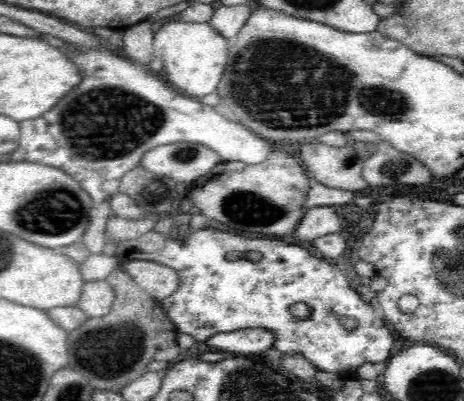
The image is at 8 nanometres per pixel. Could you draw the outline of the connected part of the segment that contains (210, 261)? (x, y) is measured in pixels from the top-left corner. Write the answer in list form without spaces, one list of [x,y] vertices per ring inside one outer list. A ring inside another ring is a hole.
[[[210,224],[209,226],[214,226],[214,228],[202,228],[202,230],[194,230],[194,232],[189,232],[188,228],[176,230],[174,233],[170,235],[164,235],[160,232],[155,232],[152,230],[146,234],[143,234],[141,237],[135,238],[134,240],[121,240],[116,242],[116,251],[115,257],[120,261],[128,261],[130,260],[150,260],[152,262],[157,262],[158,264],[163,264],[164,266],[169,266],[172,270],[176,271],[176,274],[179,278],[178,288],[166,298],[163,298],[159,304],[164,307],[166,314],[168,315],[169,321],[174,323],[177,332],[184,332],[184,334],[190,334],[195,342],[204,342],[204,340],[208,340],[210,336],[214,336],[214,334],[218,334],[218,332],[236,332],[237,330],[242,330],[245,328],[266,328],[272,333],[276,334],[276,342],[272,344],[278,352],[281,354],[296,352],[302,353],[306,359],[310,361],[310,363],[314,364],[317,370],[322,370],[324,372],[337,372],[343,378],[343,380],[348,380],[351,378],[350,375],[346,375],[344,372],[352,372],[357,368],[360,368],[364,362],[372,362],[372,364],[376,364],[376,362],[384,362],[389,358],[390,350],[392,350],[392,336],[390,336],[390,330],[387,327],[387,323],[384,319],[379,319],[374,317],[374,310],[372,309],[372,305],[370,302],[364,301],[360,295],[358,295],[358,291],[352,290],[350,288],[350,284],[348,284],[348,280],[346,280],[346,276],[338,270],[338,268],[330,263],[326,263],[319,257],[313,256],[308,250],[304,250],[304,247],[300,245],[296,246],[290,240],[284,239],[282,242],[280,240],[264,240],[264,238],[247,238],[243,236],[238,236],[236,232],[226,232],[226,230],[220,230],[220,227],[216,225]],[[249,250],[256,250],[256,252],[260,252],[262,254],[262,258],[258,260],[258,262],[253,262],[244,258],[244,253]],[[297,302],[306,303],[306,305],[310,306],[310,318],[306,318],[306,320],[296,320],[292,314],[290,314],[290,307]]]

